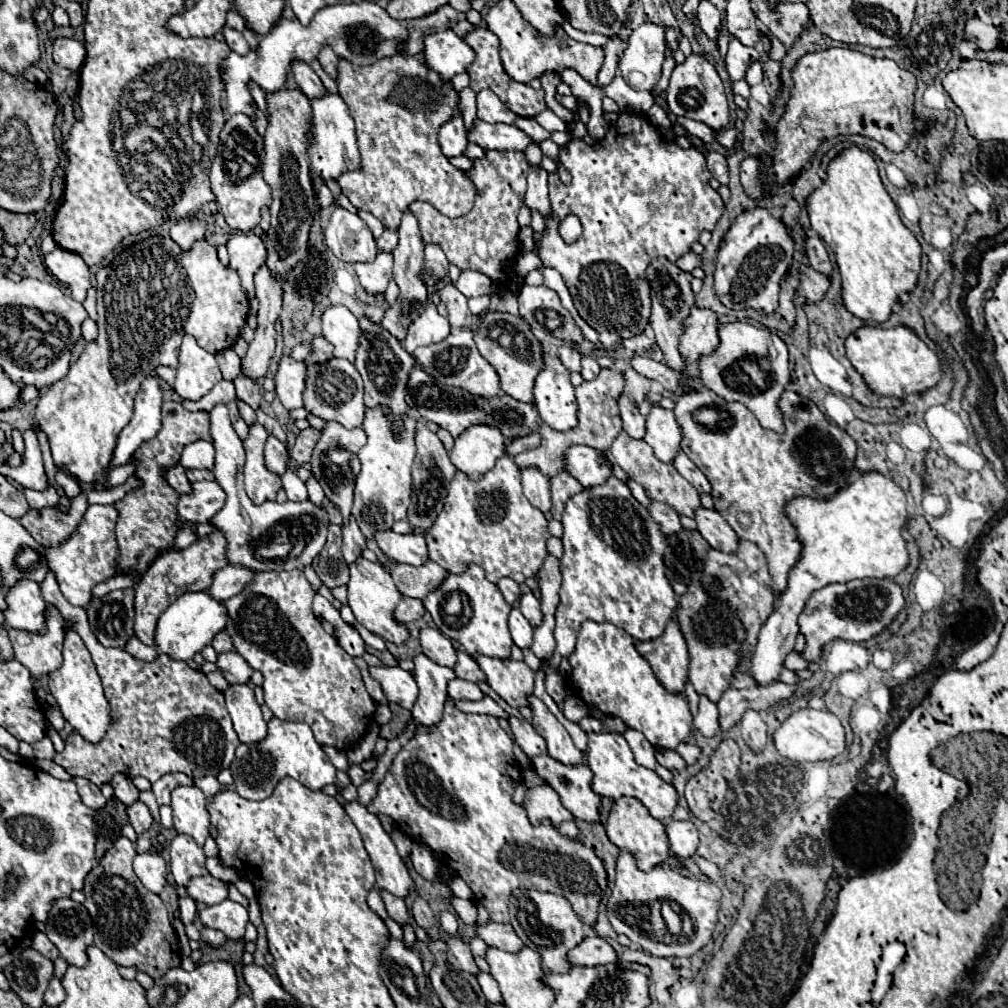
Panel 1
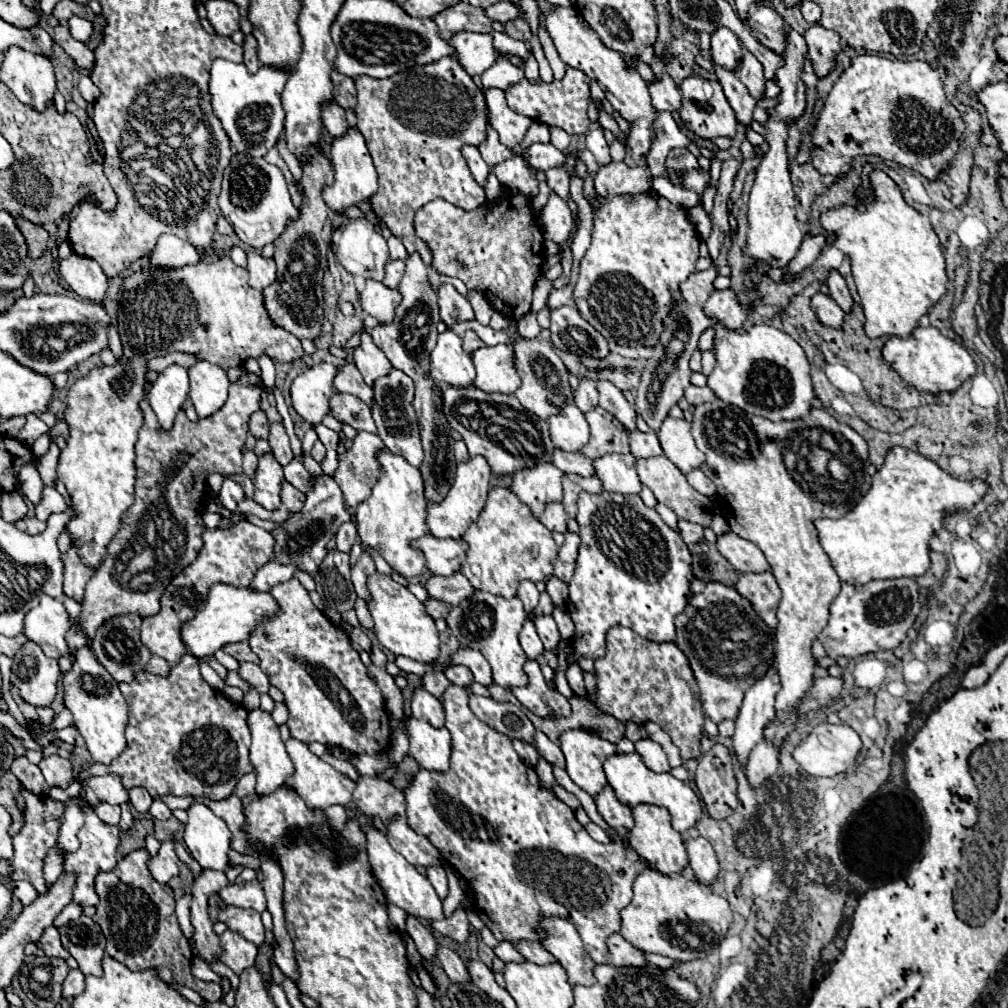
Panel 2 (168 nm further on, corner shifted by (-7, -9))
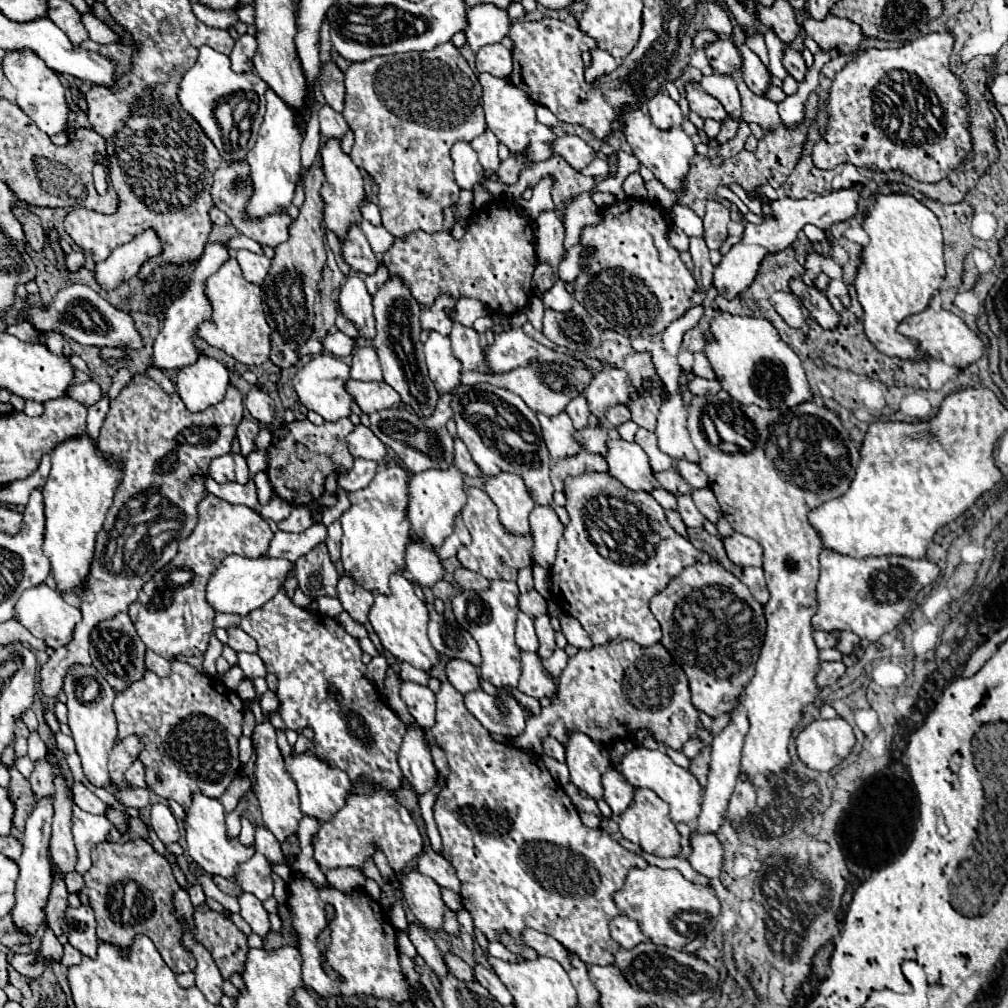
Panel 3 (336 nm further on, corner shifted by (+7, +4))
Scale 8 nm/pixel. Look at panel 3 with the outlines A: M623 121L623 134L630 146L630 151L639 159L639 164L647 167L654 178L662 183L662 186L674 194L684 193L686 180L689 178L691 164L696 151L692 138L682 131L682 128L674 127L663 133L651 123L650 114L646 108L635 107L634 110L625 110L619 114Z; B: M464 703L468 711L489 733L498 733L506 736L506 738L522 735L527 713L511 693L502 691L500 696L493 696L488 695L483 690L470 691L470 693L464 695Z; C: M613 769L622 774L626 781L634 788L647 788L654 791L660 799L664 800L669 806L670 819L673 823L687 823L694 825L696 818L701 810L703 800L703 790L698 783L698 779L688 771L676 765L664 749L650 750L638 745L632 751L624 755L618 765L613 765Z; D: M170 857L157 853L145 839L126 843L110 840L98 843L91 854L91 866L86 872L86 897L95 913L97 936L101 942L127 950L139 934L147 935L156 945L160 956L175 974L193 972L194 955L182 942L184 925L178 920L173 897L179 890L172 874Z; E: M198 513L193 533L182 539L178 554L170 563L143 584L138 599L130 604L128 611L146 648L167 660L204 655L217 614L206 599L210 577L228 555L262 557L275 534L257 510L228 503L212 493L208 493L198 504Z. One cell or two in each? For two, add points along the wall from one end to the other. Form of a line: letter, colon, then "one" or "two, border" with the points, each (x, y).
A: one
B: one
C: one
D: one
E: one

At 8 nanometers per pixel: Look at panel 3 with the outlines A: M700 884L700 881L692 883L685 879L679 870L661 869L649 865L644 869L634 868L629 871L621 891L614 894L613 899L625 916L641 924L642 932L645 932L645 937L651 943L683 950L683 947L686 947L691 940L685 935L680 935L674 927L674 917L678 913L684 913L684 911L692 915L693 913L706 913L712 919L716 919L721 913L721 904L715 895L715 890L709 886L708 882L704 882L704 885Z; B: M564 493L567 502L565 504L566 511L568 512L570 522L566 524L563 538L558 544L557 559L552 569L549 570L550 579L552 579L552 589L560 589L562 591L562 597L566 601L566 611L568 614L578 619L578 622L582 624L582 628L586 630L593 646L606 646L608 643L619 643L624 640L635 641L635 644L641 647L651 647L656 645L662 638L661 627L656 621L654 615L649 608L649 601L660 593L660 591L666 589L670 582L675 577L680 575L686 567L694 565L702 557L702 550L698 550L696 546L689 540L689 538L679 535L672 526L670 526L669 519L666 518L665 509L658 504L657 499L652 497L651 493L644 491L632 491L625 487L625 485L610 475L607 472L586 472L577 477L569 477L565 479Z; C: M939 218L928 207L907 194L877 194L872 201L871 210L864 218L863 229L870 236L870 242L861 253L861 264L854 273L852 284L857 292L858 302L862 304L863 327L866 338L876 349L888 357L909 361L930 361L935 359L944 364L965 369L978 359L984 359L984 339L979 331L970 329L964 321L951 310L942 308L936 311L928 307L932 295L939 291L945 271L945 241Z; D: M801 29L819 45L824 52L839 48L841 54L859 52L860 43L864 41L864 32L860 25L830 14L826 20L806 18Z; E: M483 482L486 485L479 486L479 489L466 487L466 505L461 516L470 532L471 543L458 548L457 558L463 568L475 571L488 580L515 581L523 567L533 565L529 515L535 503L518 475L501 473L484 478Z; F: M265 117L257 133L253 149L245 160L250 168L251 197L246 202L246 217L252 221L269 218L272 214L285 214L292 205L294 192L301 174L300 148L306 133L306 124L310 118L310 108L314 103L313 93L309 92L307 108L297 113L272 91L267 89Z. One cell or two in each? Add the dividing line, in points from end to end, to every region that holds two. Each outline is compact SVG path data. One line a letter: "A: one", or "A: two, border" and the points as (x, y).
A: one
B: one
C: two, border (927, 306), (924, 310), (910, 314), (898, 326), (898, 330), (915, 340), (931, 358)
D: one
E: two, border (483, 487), (497, 511), (501, 526), (508, 533), (515, 535), (530, 534)
F: one

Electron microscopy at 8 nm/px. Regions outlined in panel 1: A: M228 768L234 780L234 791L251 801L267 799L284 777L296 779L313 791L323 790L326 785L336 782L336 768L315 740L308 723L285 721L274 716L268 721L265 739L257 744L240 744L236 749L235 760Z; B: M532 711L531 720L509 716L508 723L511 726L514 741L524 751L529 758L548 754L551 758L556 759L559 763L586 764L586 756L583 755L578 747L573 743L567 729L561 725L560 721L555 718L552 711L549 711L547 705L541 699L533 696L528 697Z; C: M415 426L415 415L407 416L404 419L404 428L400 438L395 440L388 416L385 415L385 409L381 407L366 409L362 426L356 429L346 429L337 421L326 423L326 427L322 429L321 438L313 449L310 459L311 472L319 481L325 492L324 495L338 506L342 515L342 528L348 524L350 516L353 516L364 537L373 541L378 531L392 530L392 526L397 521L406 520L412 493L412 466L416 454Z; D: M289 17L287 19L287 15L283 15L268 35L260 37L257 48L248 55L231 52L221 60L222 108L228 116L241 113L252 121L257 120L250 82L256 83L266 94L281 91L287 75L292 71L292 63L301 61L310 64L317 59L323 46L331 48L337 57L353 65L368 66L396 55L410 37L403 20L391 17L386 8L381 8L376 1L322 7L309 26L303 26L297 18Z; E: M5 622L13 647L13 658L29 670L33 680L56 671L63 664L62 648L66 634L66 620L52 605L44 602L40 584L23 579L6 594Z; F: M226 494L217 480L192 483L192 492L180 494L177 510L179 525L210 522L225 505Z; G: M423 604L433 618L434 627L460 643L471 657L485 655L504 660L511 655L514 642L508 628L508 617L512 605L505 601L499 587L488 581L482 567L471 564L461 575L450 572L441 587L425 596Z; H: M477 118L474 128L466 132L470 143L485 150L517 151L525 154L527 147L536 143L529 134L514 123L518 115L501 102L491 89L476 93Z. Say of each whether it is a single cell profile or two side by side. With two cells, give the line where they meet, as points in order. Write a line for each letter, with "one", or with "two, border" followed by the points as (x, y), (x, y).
A: one
B: two, border (530, 721), (534, 730), (546, 743), (548, 753)
C: two, border (362, 426), (366, 441), (356, 453), (360, 469), (354, 478), (350, 515)
D: one
E: two, border (48, 605), (46, 607), (45, 631), (43, 634), (12, 627), (8, 628)
F: one
G: one
H: two, border (478, 119), (490, 123), (504, 122), (513, 124)

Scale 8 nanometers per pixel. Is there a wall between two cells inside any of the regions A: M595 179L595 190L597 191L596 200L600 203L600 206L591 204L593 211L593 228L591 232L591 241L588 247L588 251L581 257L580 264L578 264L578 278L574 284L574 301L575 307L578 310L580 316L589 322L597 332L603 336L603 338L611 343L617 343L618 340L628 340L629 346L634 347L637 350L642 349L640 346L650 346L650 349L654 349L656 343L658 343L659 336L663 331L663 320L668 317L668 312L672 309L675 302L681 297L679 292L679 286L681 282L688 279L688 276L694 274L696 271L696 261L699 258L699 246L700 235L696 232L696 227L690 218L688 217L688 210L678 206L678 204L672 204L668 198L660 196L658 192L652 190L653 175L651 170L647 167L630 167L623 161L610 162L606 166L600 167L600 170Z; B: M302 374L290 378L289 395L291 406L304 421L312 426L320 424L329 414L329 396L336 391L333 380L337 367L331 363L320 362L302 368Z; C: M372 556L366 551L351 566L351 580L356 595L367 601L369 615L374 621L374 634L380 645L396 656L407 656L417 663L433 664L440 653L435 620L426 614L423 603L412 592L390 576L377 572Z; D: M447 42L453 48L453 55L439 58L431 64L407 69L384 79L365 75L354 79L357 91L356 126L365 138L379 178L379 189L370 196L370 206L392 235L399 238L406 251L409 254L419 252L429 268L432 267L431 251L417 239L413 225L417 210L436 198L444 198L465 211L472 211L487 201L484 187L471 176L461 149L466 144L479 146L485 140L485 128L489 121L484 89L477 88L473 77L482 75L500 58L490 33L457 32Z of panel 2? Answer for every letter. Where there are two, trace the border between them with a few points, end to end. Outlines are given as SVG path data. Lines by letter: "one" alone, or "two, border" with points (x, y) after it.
A: two, border (651, 189), (640, 192), (597, 195)
B: one
C: two, border (376, 572), (374, 571), (365, 581), (368, 600)
D: two, border (453, 55), (456, 62), (472, 77)

